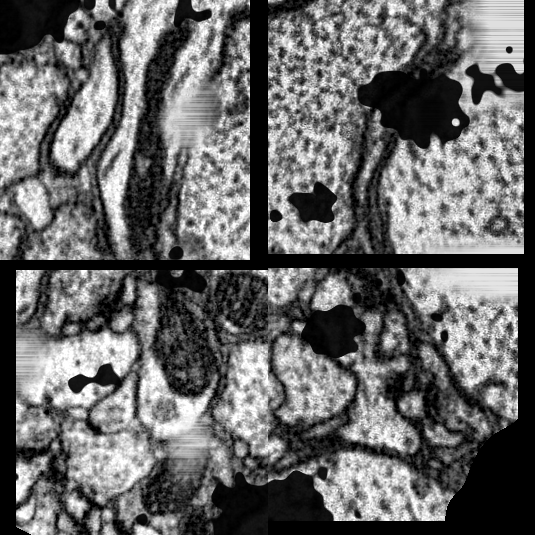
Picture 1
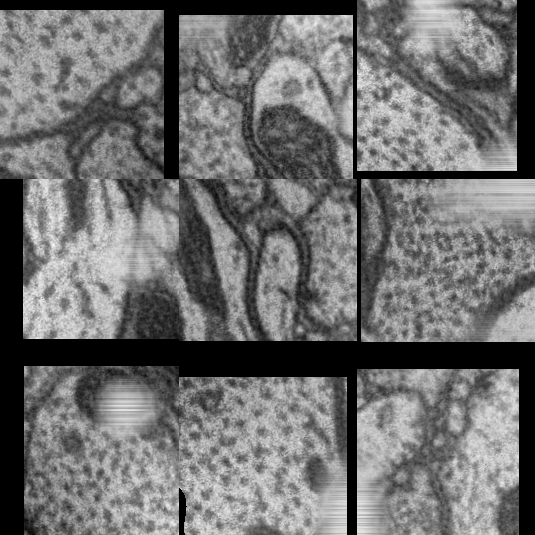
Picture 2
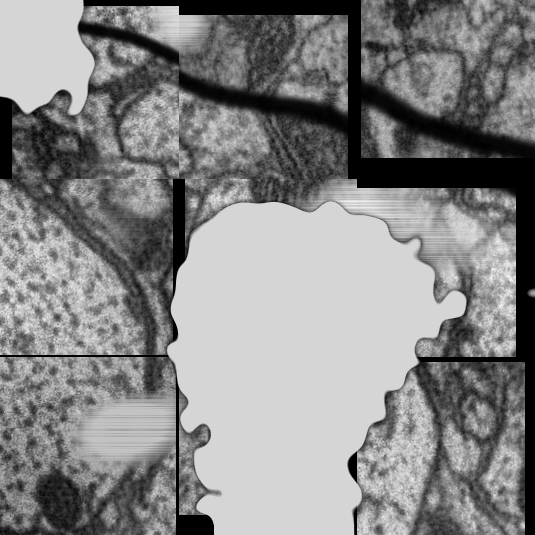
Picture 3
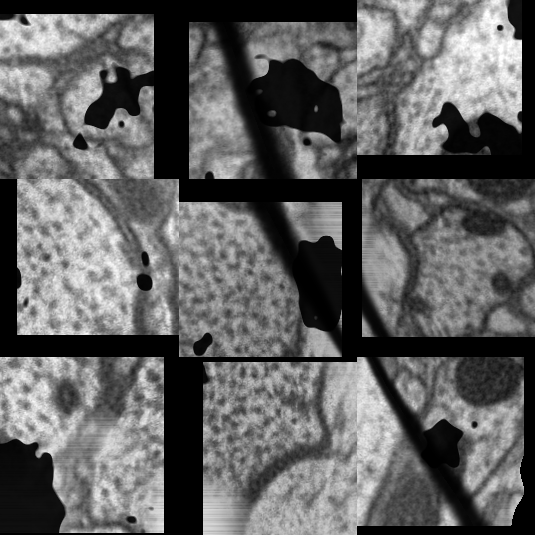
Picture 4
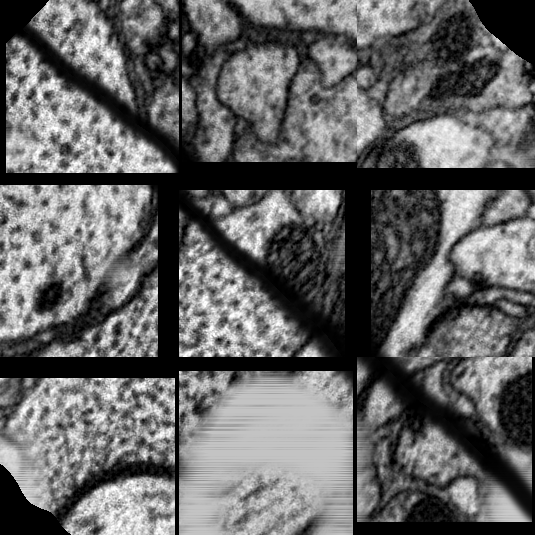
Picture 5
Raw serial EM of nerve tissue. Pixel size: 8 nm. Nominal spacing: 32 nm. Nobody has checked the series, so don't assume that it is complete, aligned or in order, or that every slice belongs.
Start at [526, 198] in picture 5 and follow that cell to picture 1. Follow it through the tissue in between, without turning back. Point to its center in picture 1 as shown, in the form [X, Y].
[114, 412]

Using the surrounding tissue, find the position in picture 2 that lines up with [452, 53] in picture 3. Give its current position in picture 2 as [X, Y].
[412, 394]

